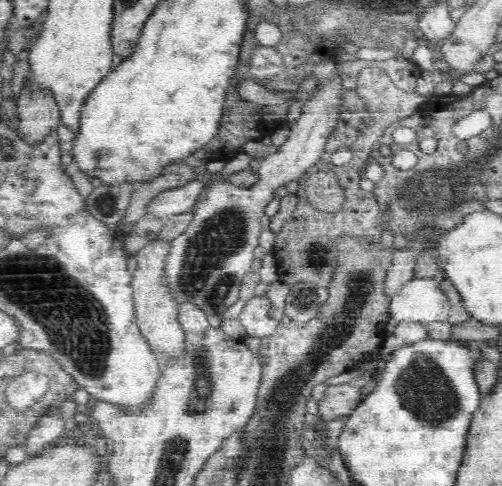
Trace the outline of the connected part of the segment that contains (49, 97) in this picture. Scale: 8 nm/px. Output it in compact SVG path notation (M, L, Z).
M28 79L16 100L16 135L30 144L43 142L51 132L57 131L60 106L50 90L28 90Z

